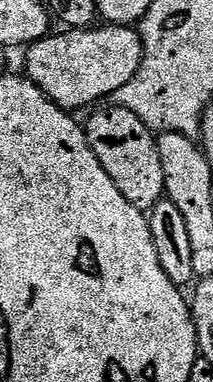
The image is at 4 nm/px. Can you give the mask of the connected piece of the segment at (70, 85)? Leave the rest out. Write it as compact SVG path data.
M97 24L87 30L66 29L61 33L65 34L50 33L48 38L34 42L24 51L24 73L29 81L61 109L78 112L84 106L96 107L112 99L113 94L139 72L143 44L133 26Z

